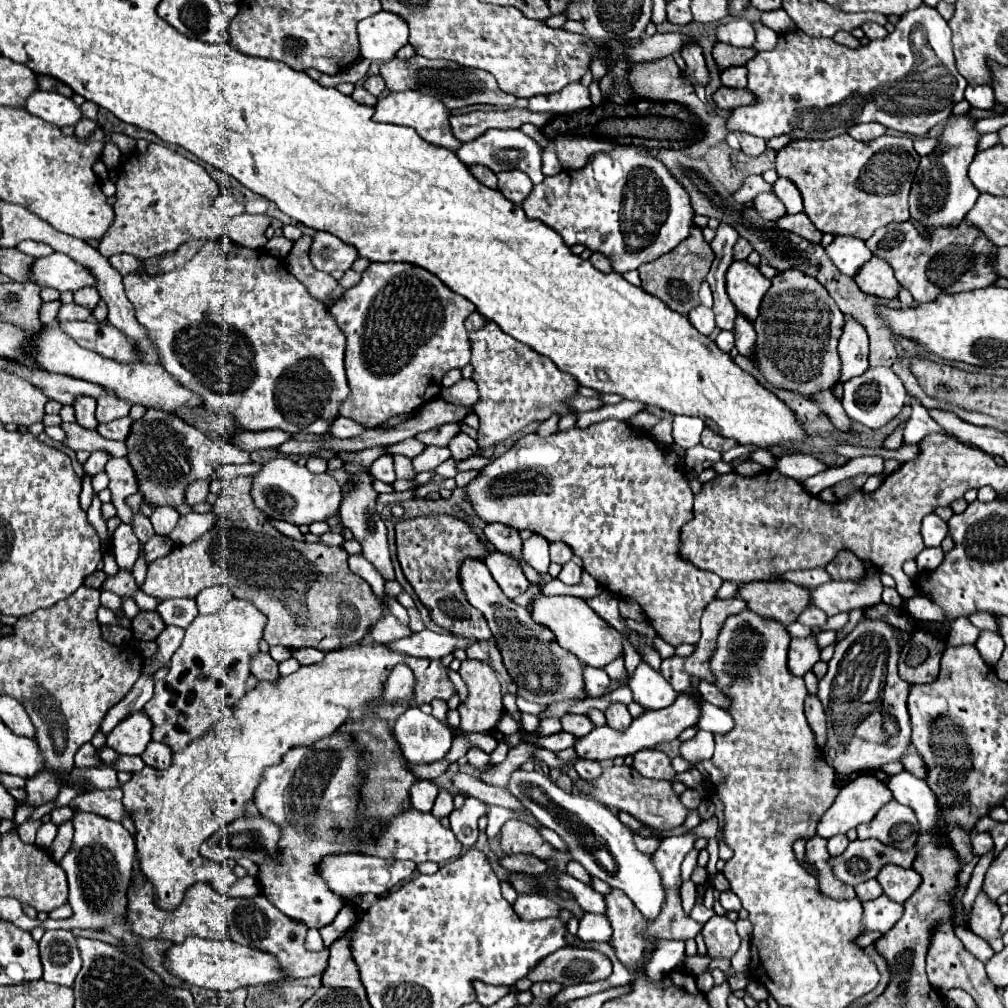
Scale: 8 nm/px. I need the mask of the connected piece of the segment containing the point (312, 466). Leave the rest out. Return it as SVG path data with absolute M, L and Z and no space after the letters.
M310 455L308 461L306 461L306 467L312 473L324 473L324 471L328 471L328 461L318 457L318 455Z

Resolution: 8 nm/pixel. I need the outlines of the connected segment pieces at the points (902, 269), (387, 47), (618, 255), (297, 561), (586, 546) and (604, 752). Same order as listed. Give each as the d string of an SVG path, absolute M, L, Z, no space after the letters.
M910 221L888 223L886 227L880 227L866 245L874 255L888 261L898 283L908 289L918 303L932 301L940 293L988 287L998 279L996 271L988 269L988 257L992 255L994 245L980 231L968 225L968 221L962 221L954 229L930 231L930 241L926 241Z
M380 11L372 17L366 17L358 23L358 39L360 39L360 55L370 61L388 61L396 55L400 47L404 47L406 41L406 27L404 27L404 41L392 43L392 25L406 25L404 21L398 21L400 17Z
M616 147L610 153L596 153L584 169L562 171L558 175L546 177L540 185L534 185L532 193L524 199L522 209L530 219L540 219L548 227L552 227L568 247L582 243L590 251L604 253L610 259L612 269L618 273L638 269L642 263L654 261L660 255L668 253L684 237L690 235L690 227L694 225L694 211L684 187L646 149L636 147Z
M252 477L232 479L220 493L220 499L216 501L216 513L220 513L224 521L216 529L202 535L198 541L190 545L176 545L166 557L152 561L148 565L148 577L142 585L142 591L146 595L164 601L172 597L190 597L190 589L226 585L232 589L234 595L242 599L250 599L268 617L268 625L264 629L264 639L268 641L268 645L282 645L286 649L314 647L320 651L334 651L362 641L368 629L382 615L382 609L370 585L362 577L350 571L348 553L342 547L296 541L276 531L266 521L266 515L254 507L254 501L250 497L250 487L252 487Z
M606 419L600 423L594 423L586 429L580 427L572 427L568 431L556 431L548 437L542 437L538 433L530 433L522 439L518 439L502 457L498 457L494 463L486 465L476 479L472 479L466 487L466 497L468 503L472 505L474 513L486 521L486 523L504 523L512 529L530 529L532 533L538 533L542 537L546 537L548 541L564 541L566 545L572 547L574 555L584 559L584 569L610 593L616 593L624 599L634 599L642 611L646 613L648 621L652 623L652 627L656 629L656 633L668 641L670 645L680 645L680 643L698 643L700 639L700 617L702 611L706 609L706 605L714 599L716 591L722 585L722 579L710 571L702 571L698 567L694 567L692 563L680 559L678 555L678 537L680 537L680 527L692 519L692 503L694 503L694 493L688 487L688 479L684 477L684 469L676 467L676 465L668 465L664 461L664 451L662 445L658 445L650 435L646 435L644 431L636 431L632 427L628 427L624 421L618 419Z
M678 697L670 707L666 709L658 709L658 711L646 711L644 715L632 719L632 723L628 725L628 729L624 731L618 731L618 729L612 729L610 725L602 725L602 727L594 727L592 733L588 733L588 737L580 737L576 741L576 751L578 751L578 757L584 757L584 759L596 759L596 761L602 761L602 759L614 759L614 757L626 757L626 755L634 755L636 751L644 749L644 747L654 747L654 745L660 745L660 743L668 743L668 741L674 741L684 729L688 727L694 727L696 721L700 717L700 707L698 703L692 699L692 697Z

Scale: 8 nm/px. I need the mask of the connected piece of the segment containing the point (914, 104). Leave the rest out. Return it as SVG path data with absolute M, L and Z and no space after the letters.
M928 5L904 13L886 39L870 41L858 49L836 45L832 39L814 39L800 31L784 33L778 37L772 51L758 53L746 63L748 91L754 93L754 103L736 107L726 119L726 129L746 131L762 139L780 135L790 135L792 139L832 139L848 133L856 123L876 121L902 133L924 135L936 123L942 123L952 115L952 107L964 99L964 89L968 85L956 71L950 39L952 33L948 23Z

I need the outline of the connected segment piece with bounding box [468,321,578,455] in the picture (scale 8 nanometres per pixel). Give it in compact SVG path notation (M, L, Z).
M488 321L484 325L484 329L468 333L468 337L472 341L472 361L470 361L474 365L474 375L472 377L474 377L474 381L478 383L478 389L480 389L480 399L478 399L476 407L474 407L476 415L480 417L480 429L478 429L478 439L476 439L478 455L486 447L492 447L502 439L508 439L510 435L518 433L522 427L526 427L528 423L532 423L536 419L546 421L552 413L560 413L560 415L570 413L570 409L566 405L562 405L562 401L576 393L578 383L574 381L572 375L560 371L548 357L536 353L534 349L530 349L524 343L516 343L514 337L506 335L492 321Z

